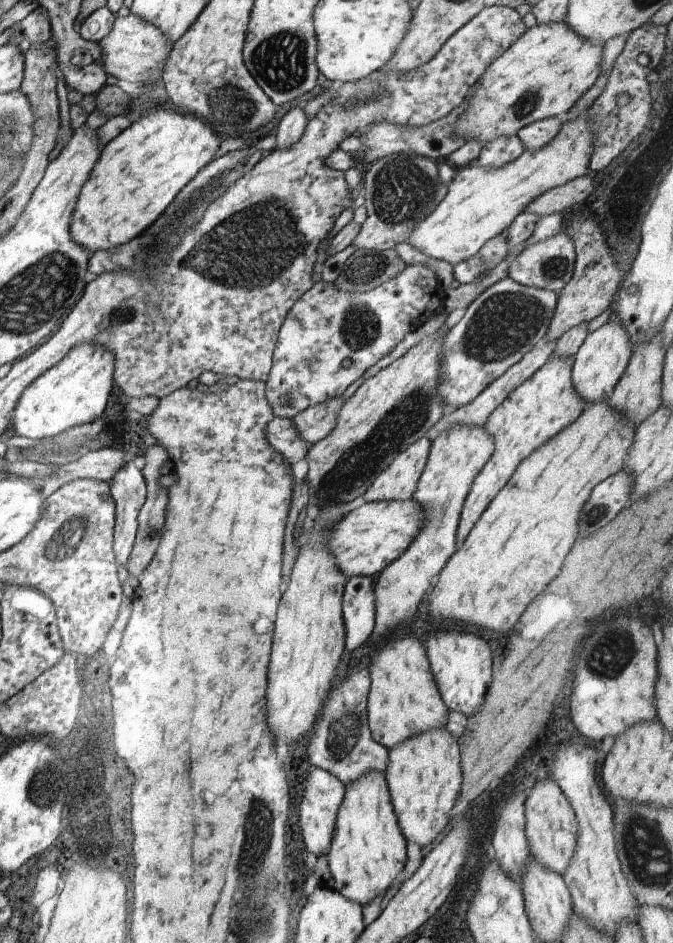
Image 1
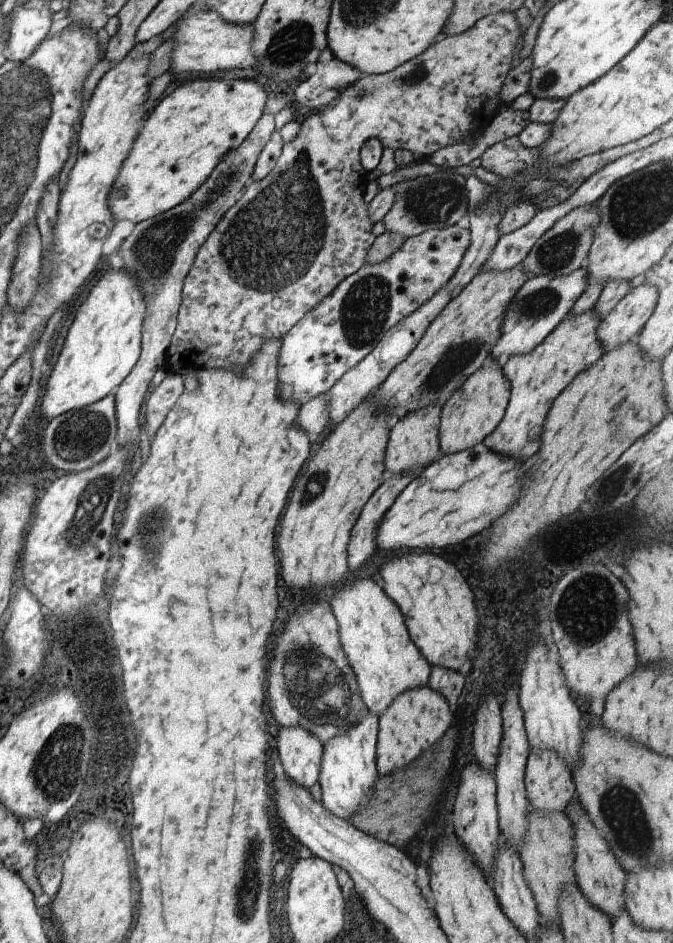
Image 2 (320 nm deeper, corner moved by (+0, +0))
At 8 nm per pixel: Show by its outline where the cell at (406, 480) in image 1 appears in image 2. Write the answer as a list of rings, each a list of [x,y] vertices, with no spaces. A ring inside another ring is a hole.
[[[428,405],[402,417],[393,426],[385,448],[386,476],[400,475],[410,469],[417,469],[417,466],[420,465],[426,468],[431,462],[440,458],[439,426],[441,410],[442,406],[440,405]]]

